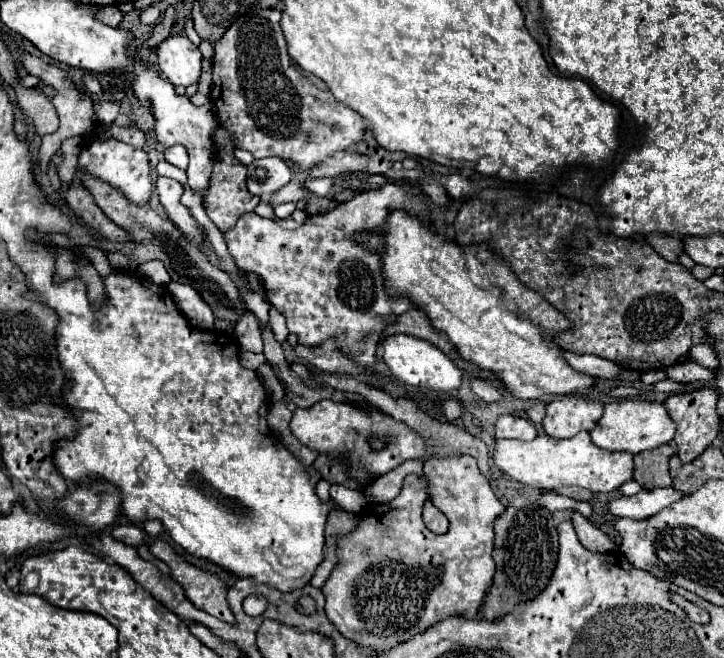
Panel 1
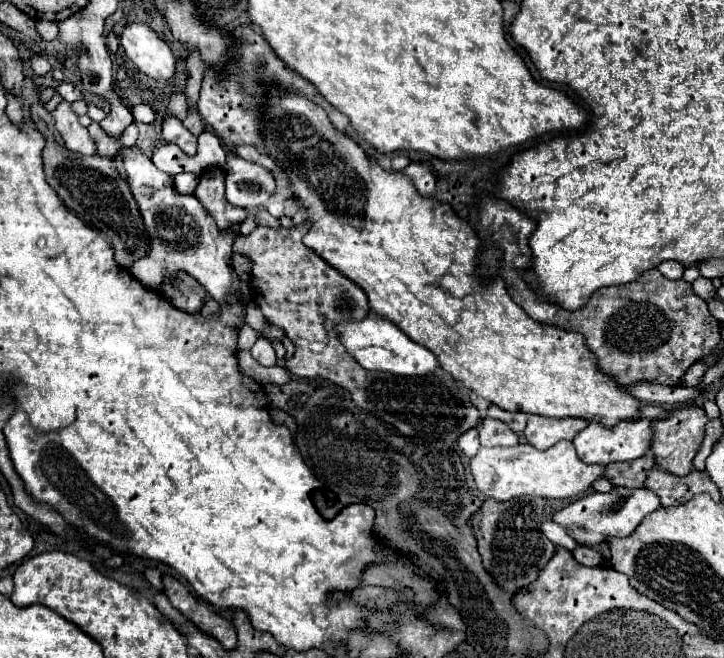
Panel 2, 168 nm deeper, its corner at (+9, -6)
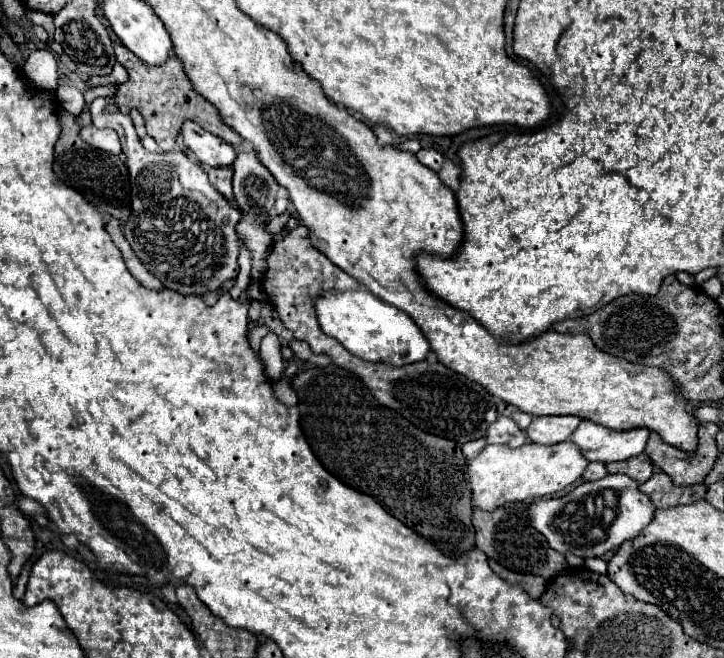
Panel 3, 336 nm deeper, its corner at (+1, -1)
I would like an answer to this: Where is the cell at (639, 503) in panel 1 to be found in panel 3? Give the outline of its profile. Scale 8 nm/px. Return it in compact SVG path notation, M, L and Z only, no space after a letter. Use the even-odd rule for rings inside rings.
M607 475L599 481L585 481L563 497L533 501L527 505L527 511L529 511L531 525L547 539L551 549L555 549L561 555L573 553L581 559L589 559L589 557L601 557L607 551L619 547L621 543L635 539L641 533L641 529L651 523L651 519L655 515L655 505L649 501L649 497L645 497L645 493L639 491L639 485L631 477Z

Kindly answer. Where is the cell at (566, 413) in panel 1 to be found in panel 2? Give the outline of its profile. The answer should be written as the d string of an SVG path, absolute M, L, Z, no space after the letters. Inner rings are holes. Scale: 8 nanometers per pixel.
M529 414L525 428L525 440L535 448L551 448L559 440L573 440L589 422L583 418L549 418L539 414Z

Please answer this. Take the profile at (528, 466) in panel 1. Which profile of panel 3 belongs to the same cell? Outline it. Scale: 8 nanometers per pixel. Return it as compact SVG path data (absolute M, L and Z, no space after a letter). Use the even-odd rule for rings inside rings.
M571 441L557 445L525 443L517 449L509 449L507 445L485 445L479 455L467 463L473 507L493 511L505 503L549 497L579 481L587 465L589 461L585 461Z

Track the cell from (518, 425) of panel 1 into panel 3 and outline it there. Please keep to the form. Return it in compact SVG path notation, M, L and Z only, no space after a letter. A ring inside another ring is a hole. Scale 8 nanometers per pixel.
M501 415L501 417L497 417L495 423L489 425L487 443L505 443L515 449L515 447L521 447L523 443L527 443L527 433L521 431L515 421Z

